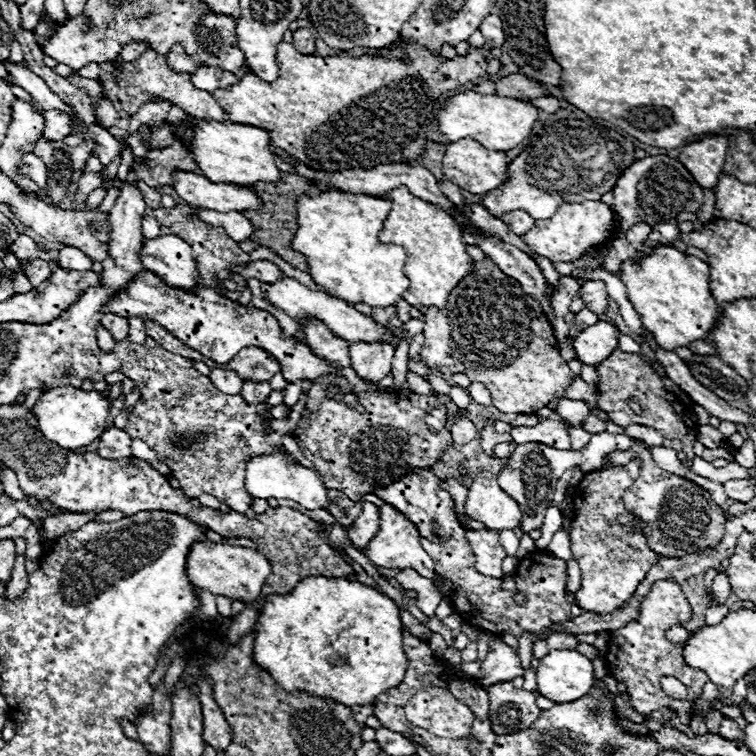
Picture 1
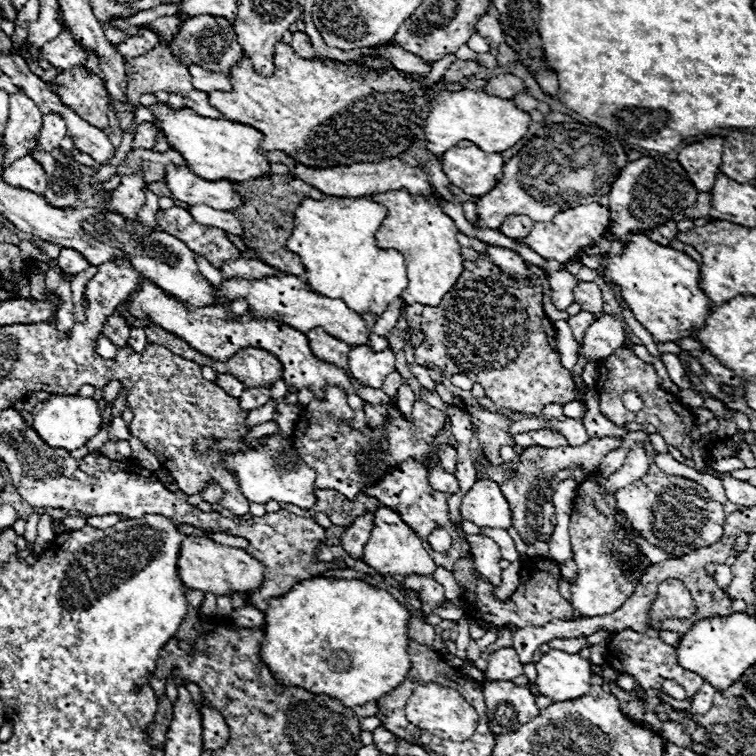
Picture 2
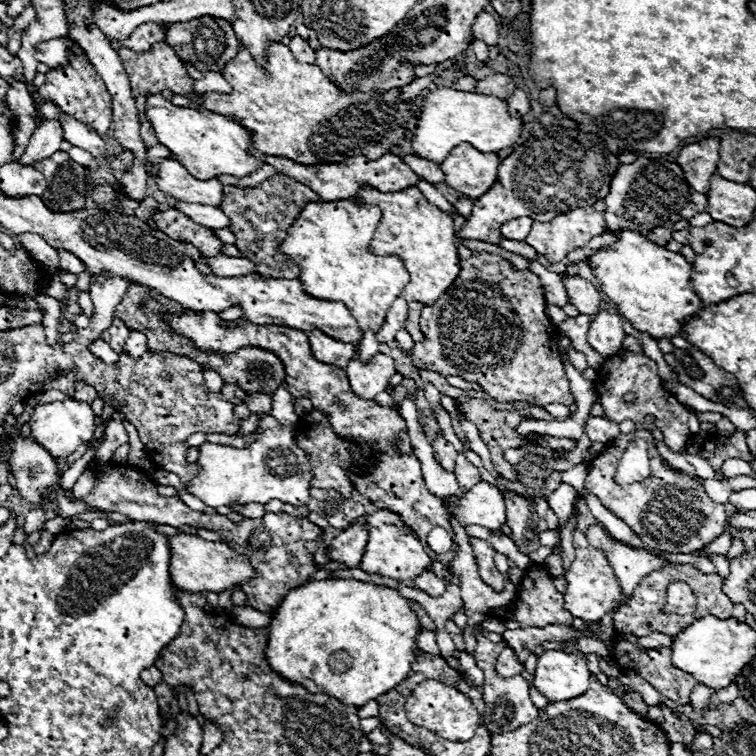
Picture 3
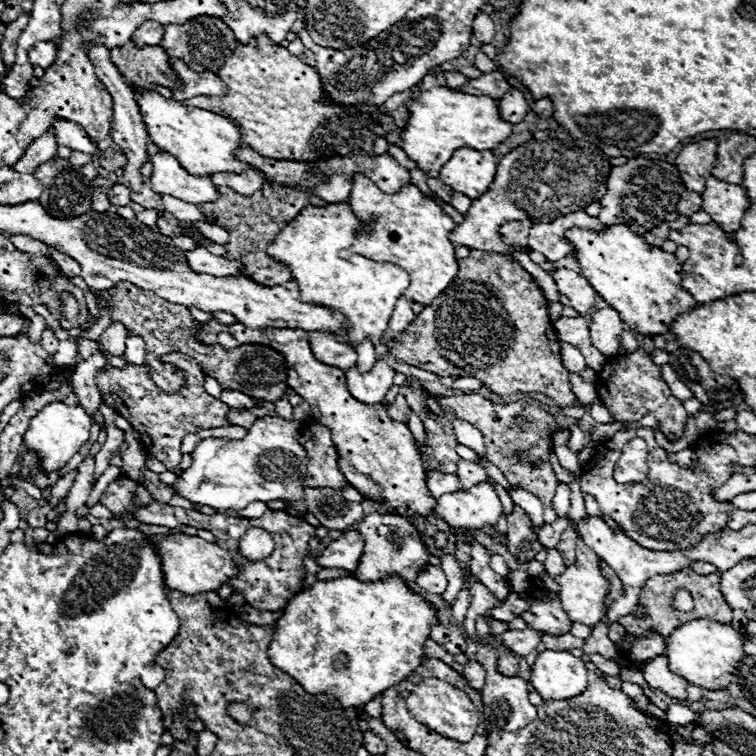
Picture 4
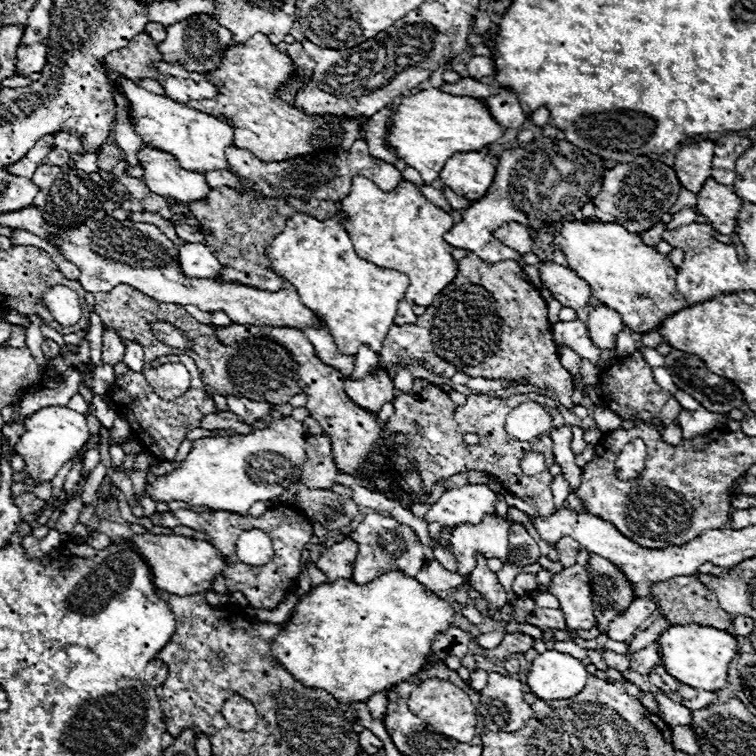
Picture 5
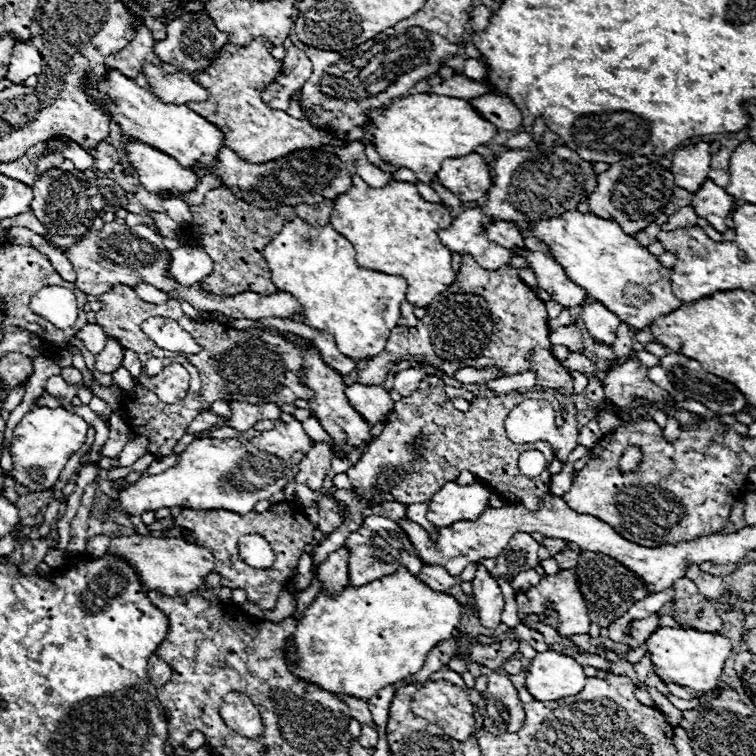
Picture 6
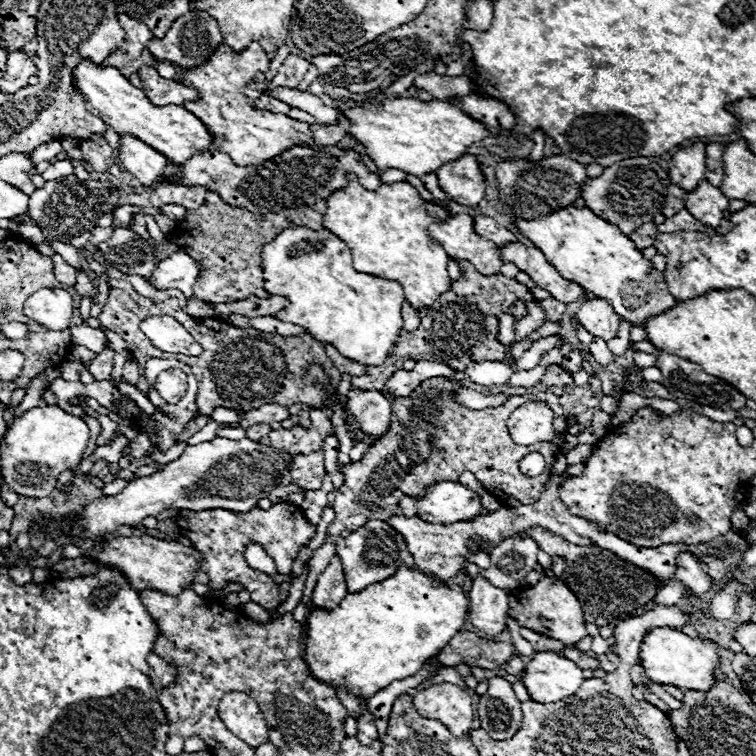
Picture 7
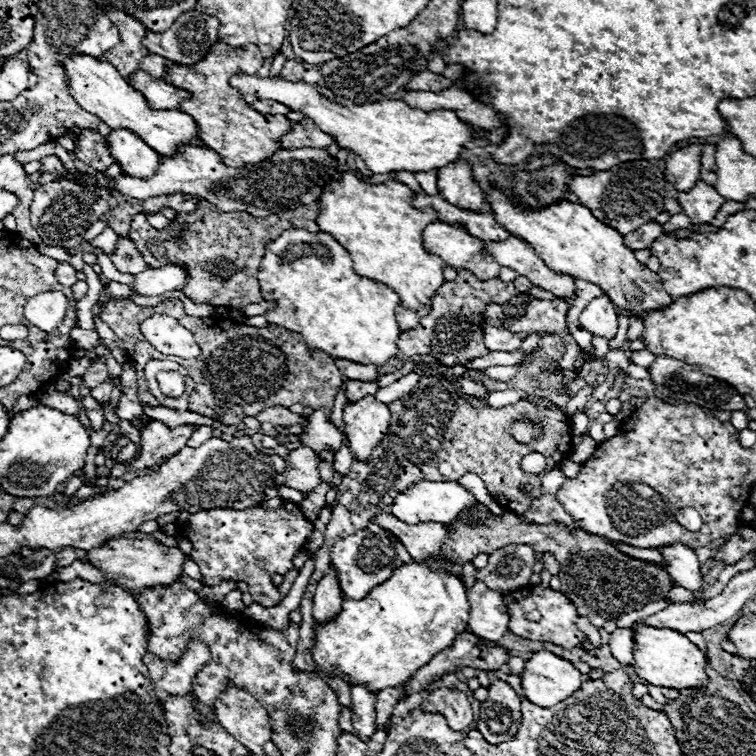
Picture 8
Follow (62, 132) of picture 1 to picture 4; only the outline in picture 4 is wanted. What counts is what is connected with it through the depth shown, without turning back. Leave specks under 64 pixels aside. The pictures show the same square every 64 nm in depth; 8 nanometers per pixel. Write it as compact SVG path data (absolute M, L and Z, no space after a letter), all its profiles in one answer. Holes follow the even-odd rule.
M50 128L46 130L46 134L40 134L40 138L36 138L28 148L26 154L22 154L22 158L14 164L14 168L18 172L34 172L38 164L48 162L58 150L58 142L56 142L56 130Z

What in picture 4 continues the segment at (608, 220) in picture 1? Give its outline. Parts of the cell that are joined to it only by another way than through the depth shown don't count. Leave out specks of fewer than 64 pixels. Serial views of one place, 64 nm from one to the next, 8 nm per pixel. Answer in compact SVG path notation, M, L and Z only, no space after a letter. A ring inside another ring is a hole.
M576 210L566 216L556 218L550 224L534 224L530 230L528 248L544 254L548 258L548 262L558 262L560 258L568 256L574 248L574 244L564 238L564 232L570 228L600 232L606 226L596 216L588 216L584 210Z

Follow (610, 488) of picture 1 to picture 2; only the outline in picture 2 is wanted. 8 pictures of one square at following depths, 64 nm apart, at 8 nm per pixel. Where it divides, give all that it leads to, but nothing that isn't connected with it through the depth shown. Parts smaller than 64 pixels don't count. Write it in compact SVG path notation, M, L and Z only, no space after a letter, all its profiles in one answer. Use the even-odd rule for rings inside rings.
M636 443L626 456L622 468L618 468L614 474L610 474L610 478L606 480L606 490L614 492L626 484L636 482L638 478L642 478L648 470L648 458L642 443ZM594 476L584 480L574 498L574 508L572 508L572 518L570 518L570 542L572 542L572 554L578 564L578 576L574 584L570 586L572 592L572 608L580 612L580 616L602 616L602 614L612 614L618 606L630 598L634 592L634 586L638 584L642 572L628 570L626 566L620 566L618 560L630 560L630 558L640 558L644 556L640 550L632 548L634 540L624 540L624 536L618 532L618 522L626 526L628 532L636 532L626 516L618 510L614 502L614 494L602 496L600 486Z

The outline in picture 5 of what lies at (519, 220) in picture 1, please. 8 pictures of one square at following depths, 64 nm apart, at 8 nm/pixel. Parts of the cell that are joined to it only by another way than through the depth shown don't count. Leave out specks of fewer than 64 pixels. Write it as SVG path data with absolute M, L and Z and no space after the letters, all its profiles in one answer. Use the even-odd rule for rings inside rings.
M510 222L510 224L500 226L498 230L494 230L494 236L500 242L504 242L506 246L520 252L520 254L530 252L530 228L528 228L528 224Z

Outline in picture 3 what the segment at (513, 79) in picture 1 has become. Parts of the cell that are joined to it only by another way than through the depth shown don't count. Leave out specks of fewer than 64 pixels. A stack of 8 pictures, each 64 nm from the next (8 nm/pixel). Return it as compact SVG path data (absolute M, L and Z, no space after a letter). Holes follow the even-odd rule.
M492 74L492 76L486 76L484 80L478 80L476 84L476 92L498 96L502 100L506 100L516 88L518 88L516 82L506 74Z

